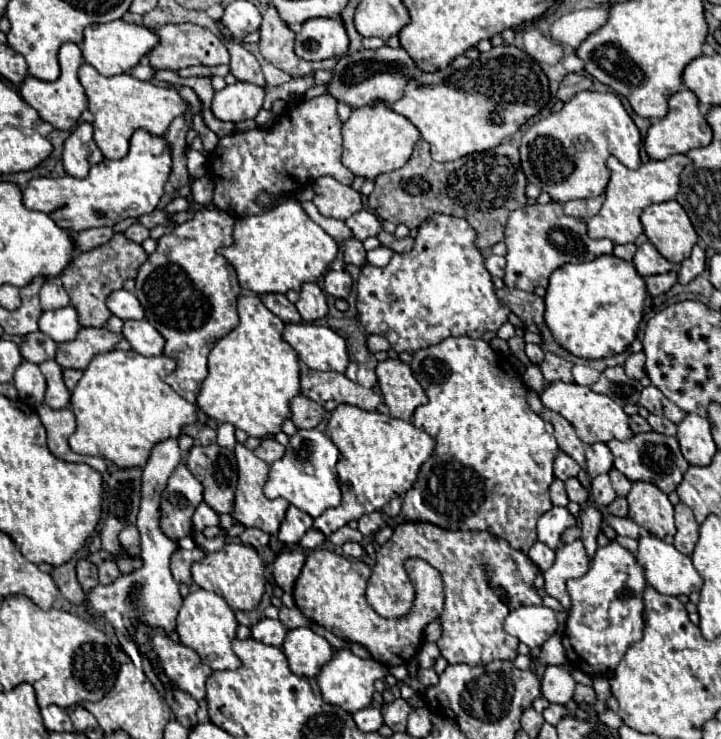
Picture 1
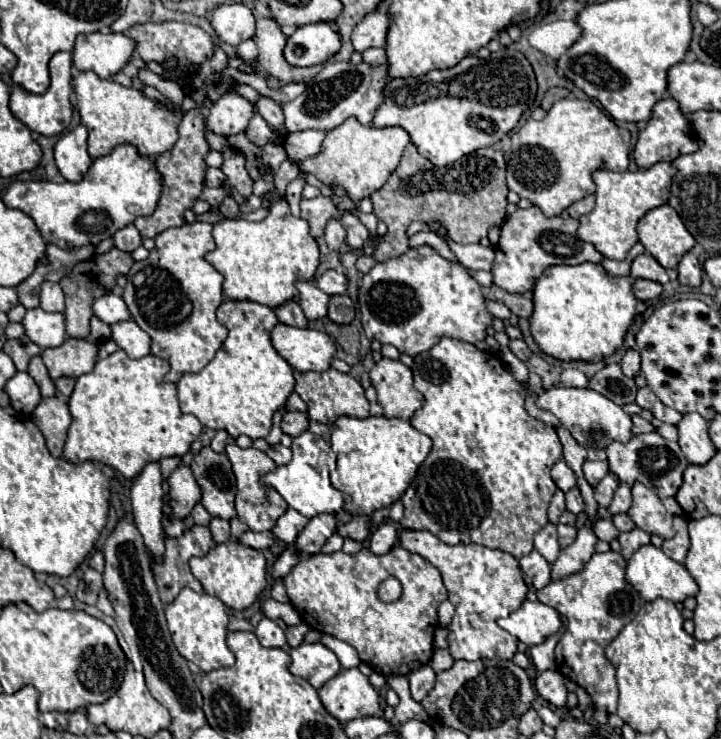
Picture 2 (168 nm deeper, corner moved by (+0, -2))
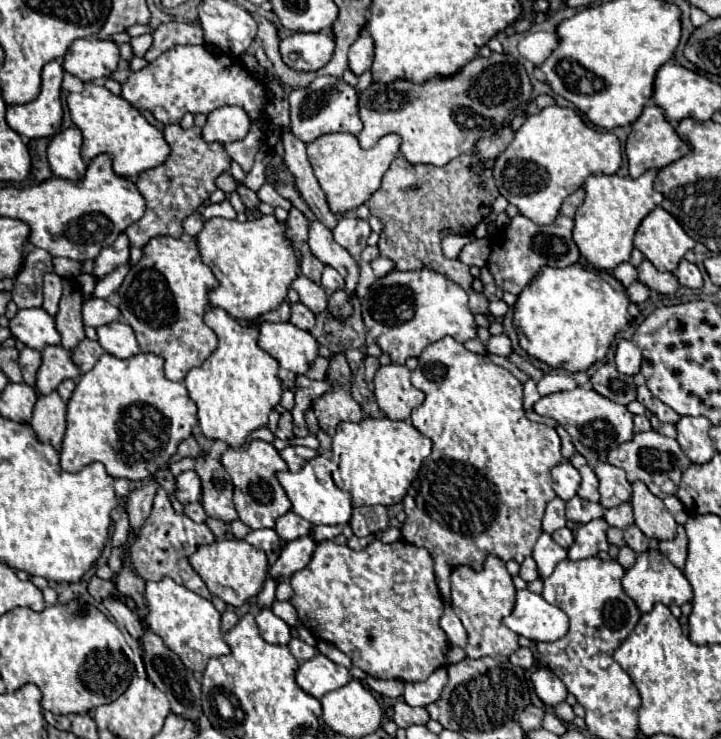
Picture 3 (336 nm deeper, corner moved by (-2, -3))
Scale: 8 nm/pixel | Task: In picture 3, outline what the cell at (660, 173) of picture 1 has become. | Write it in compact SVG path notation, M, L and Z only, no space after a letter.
M649 169L637 179L621 175L589 175L585 181L585 201L577 209L573 239L581 255L595 267L611 271L623 261L629 261L633 251L633 237L647 213L661 205L663 193L653 189L657 169Z

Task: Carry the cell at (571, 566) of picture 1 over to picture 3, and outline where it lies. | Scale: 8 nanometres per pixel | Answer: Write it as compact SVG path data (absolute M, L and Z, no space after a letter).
M589 521L585 525L579 527L579 531L575 533L575 543L567 549L569 559L571 561L579 561L579 559L587 559L587 557L595 557L599 551L607 551L609 543L605 537L607 531L607 523L601 521Z

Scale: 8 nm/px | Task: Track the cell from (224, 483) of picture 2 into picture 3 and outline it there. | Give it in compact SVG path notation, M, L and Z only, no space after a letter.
M203 453L195 461L195 473L199 475L203 487L201 505L205 507L205 513L225 523L235 521L237 511L233 507L233 483L221 461Z

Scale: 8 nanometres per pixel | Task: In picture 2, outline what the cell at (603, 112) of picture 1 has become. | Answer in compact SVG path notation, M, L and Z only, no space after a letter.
M563 98L553 104L543 120L529 118L511 136L511 148L505 152L507 188L519 194L519 198L531 200L545 216L559 216L573 202L595 192L591 180L593 170L627 170L629 142L629 132L619 128L591 100Z

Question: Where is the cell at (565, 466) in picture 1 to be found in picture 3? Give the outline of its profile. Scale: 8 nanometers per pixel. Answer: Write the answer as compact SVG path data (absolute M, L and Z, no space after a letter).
M563 461L561 465L557 465L551 473L553 473L553 491L557 493L557 497L561 497L563 501L569 501L571 497L577 495L581 475L569 461Z

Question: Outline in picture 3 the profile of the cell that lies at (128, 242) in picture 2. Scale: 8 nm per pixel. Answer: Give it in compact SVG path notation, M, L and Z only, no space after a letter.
M121 233L113 245L109 247L103 247L99 257L95 259L95 269L93 269L93 275L97 279L105 277L107 273L111 273L115 267L119 267L121 263L127 263L129 261L129 237L125 233Z

